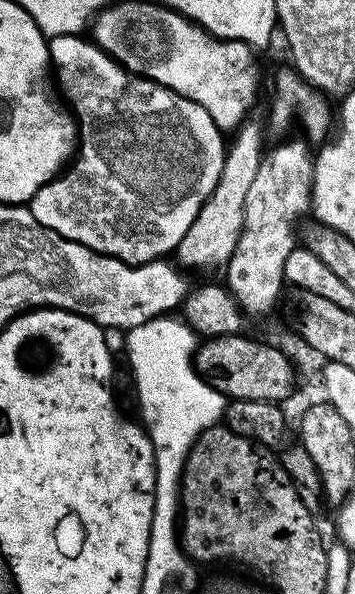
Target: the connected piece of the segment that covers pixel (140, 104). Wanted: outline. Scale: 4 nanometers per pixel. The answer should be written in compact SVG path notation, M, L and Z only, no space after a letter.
M86 46L86 52L80 50L80 64L62 62L62 66L54 67L55 81L60 84L62 94L64 89L63 97L78 123L78 153L67 167L68 174L54 178L32 197L30 209L38 224L58 232L66 240L108 254L130 266L139 266L171 255L189 223L214 192L223 170L225 135L202 104L185 97L172 98L172 94L164 94L164 90L156 90L156 86L140 86L140 82L124 78L104 54L90 50L92 46Z

